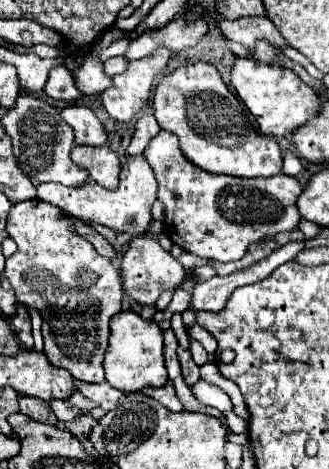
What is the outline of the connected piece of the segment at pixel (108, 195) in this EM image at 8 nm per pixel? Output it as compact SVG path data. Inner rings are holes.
M138 156L138 158L128 158L126 164L122 166L118 190L106 190L92 182L84 184L82 188L66 188L62 184L38 184L36 190L38 190L38 198L42 202L50 202L78 220L100 222L100 224L112 228L114 232L122 232L122 234L128 234L134 238L134 236L146 234L150 222L154 220L150 208L156 200L158 184L156 184L152 168L144 160L144 156Z

